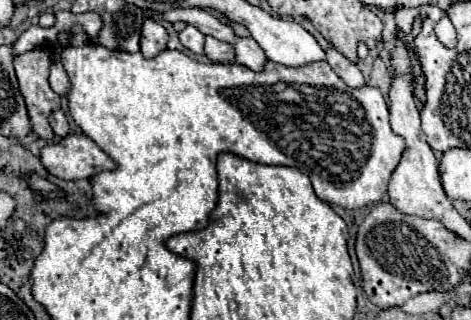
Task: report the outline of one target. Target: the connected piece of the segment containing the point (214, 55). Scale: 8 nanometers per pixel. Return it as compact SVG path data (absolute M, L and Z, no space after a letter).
M206 37L206 57L210 61L218 61L218 63L228 63L228 61L234 61L234 47L226 41L220 41L220 39L214 39L214 37Z

